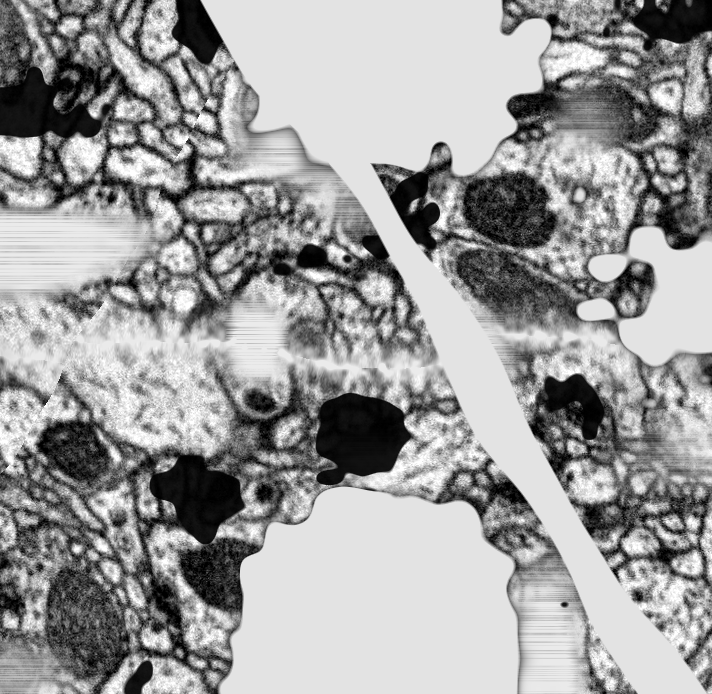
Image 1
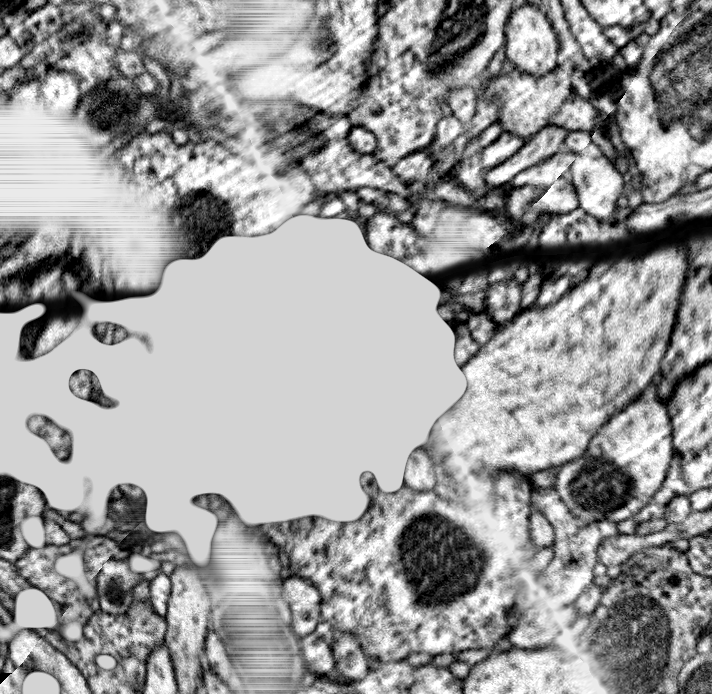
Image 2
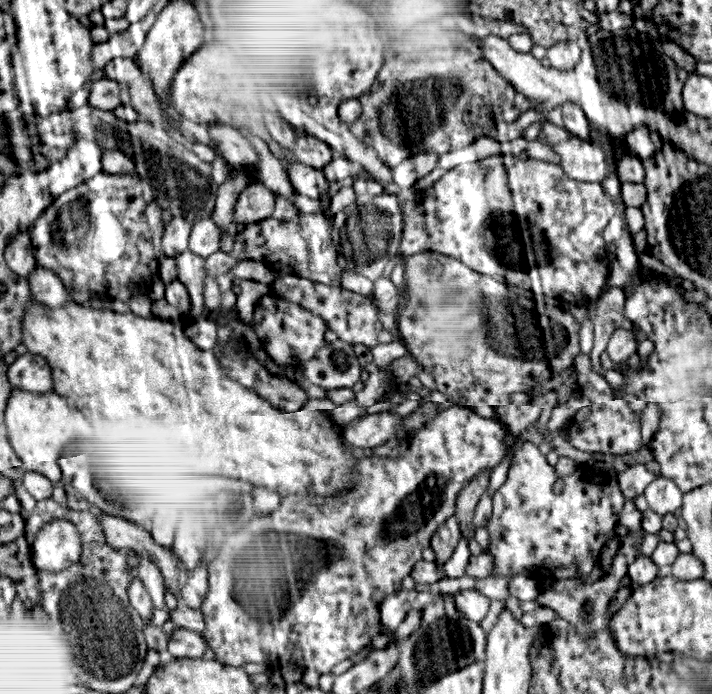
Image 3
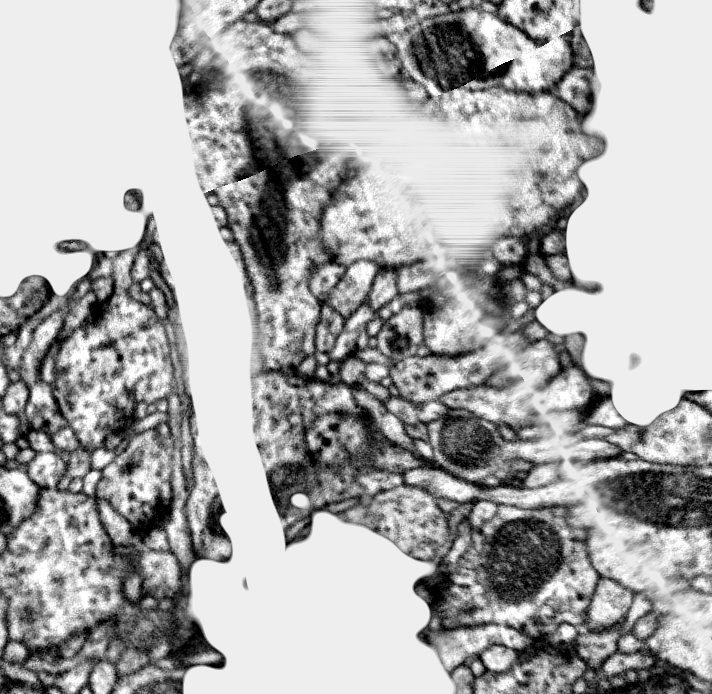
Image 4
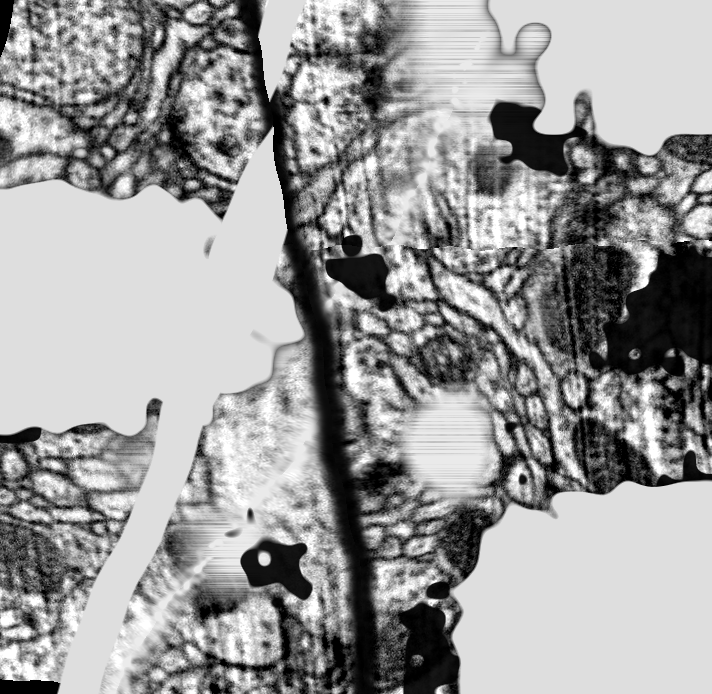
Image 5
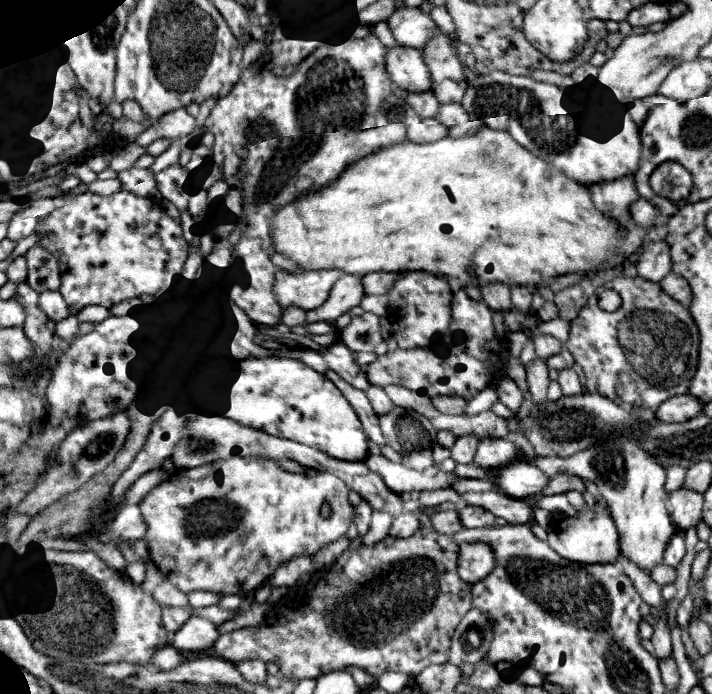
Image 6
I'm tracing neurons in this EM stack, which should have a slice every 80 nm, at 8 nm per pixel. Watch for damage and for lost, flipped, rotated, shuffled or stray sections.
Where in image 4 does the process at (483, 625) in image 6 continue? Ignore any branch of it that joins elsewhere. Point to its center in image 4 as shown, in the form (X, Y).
(609, 606)

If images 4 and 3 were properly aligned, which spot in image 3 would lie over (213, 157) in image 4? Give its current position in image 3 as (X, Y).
(345, 605)

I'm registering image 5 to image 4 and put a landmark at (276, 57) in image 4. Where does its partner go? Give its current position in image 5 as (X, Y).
(53, 440)

